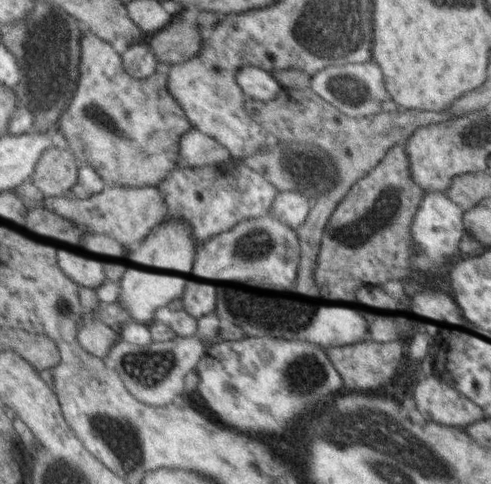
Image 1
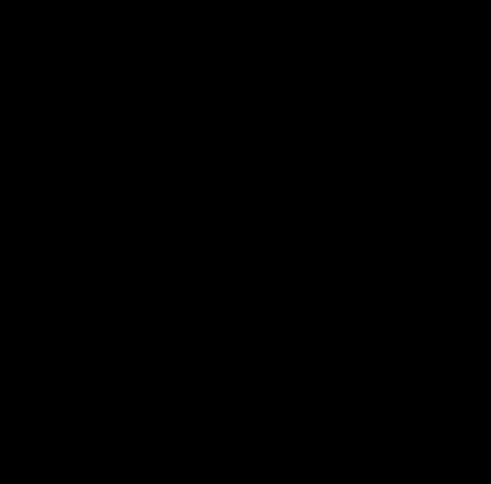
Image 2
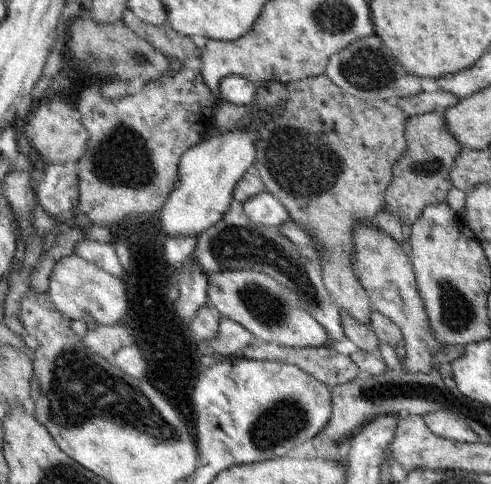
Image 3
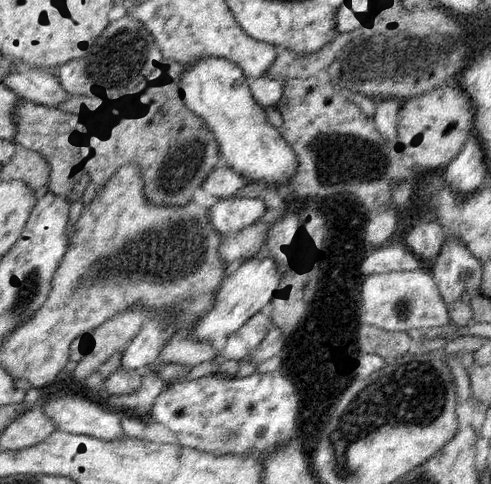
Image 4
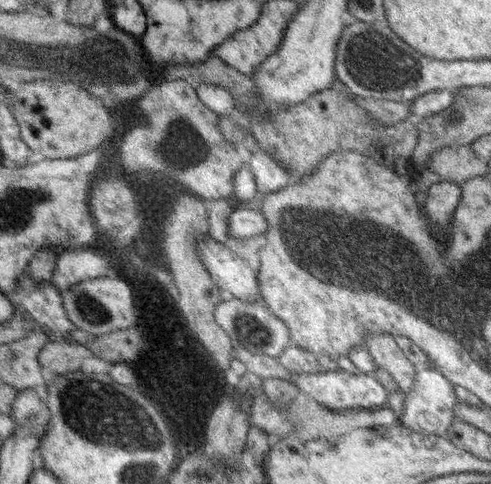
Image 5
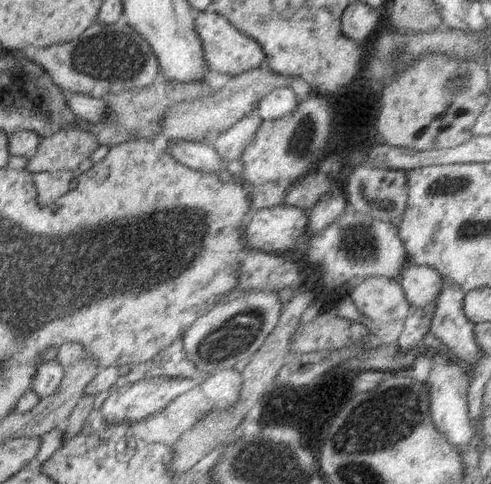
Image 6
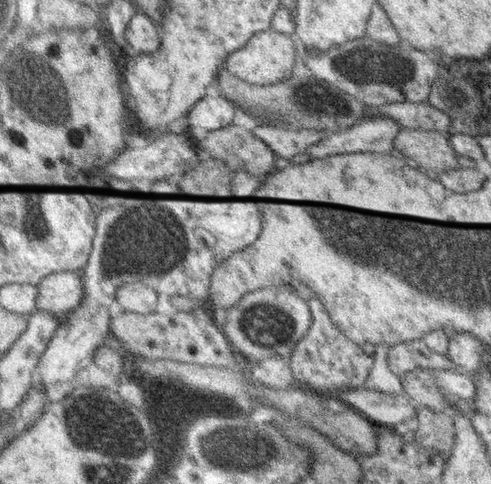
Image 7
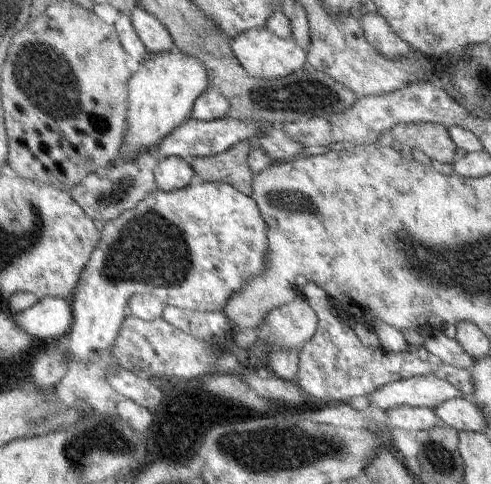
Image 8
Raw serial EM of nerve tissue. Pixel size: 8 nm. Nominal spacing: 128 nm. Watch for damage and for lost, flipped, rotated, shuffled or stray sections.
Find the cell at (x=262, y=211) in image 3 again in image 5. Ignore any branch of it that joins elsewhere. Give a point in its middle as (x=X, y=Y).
(x=242, y=223)

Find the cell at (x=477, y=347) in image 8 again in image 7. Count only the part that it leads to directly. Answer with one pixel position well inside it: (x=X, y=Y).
(x=466, y=353)

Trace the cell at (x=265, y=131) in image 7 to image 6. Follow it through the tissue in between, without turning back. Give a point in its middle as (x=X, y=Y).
(x=230, y=145)

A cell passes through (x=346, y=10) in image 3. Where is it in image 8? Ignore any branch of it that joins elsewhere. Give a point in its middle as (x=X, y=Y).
(x=265, y=57)

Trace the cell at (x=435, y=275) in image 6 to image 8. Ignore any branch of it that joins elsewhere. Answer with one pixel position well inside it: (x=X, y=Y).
(x=49, y=319)

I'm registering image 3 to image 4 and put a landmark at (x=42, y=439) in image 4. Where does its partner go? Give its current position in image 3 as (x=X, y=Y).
(x=445, y=439)

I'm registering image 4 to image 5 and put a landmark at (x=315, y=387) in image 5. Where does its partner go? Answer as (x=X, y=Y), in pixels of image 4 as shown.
(x=172, y=394)

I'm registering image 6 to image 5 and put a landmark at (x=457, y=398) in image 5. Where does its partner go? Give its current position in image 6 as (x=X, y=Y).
(x=41, y=402)

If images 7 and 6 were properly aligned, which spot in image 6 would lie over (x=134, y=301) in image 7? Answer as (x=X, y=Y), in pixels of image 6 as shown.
(x=365, y=302)

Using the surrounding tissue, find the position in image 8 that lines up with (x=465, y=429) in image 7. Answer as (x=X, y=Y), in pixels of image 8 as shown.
(x=465, y=435)

